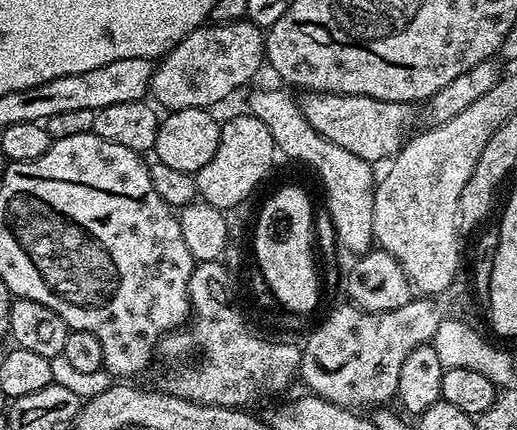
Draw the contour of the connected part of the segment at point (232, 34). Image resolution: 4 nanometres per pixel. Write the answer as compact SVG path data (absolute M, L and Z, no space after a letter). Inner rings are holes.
M247 18L229 24L208 22L194 29L155 65L150 85L151 99L168 112L215 109L215 104L222 103L231 92L250 83L256 71L265 67L264 37L262 29Z

